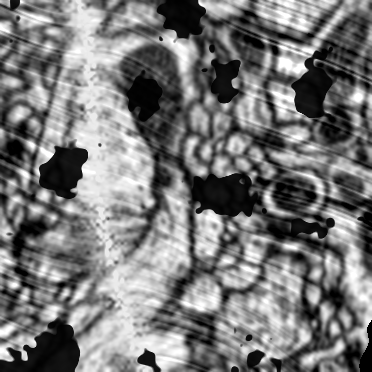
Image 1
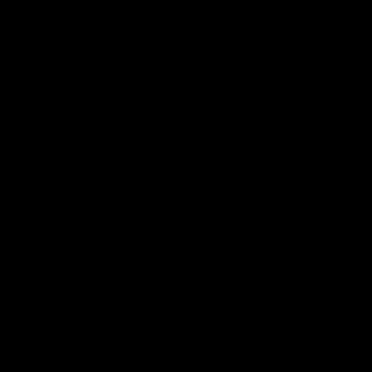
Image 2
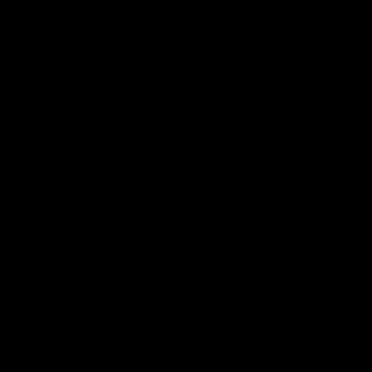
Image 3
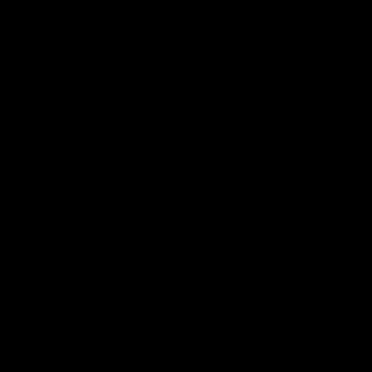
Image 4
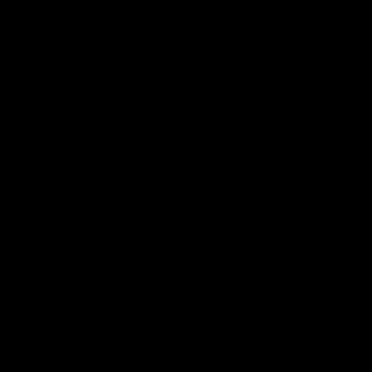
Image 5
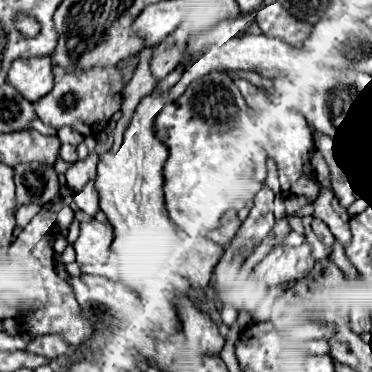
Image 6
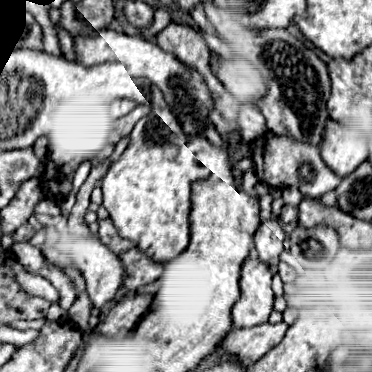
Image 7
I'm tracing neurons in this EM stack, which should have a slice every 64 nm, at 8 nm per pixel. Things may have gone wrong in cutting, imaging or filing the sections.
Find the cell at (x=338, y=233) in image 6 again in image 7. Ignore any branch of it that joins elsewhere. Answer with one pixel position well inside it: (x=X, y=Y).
(x=31, y=193)

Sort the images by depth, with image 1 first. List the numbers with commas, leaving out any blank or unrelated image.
1, 7, 6

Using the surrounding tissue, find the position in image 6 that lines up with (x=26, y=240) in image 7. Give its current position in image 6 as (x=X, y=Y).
(x=312, y=233)

